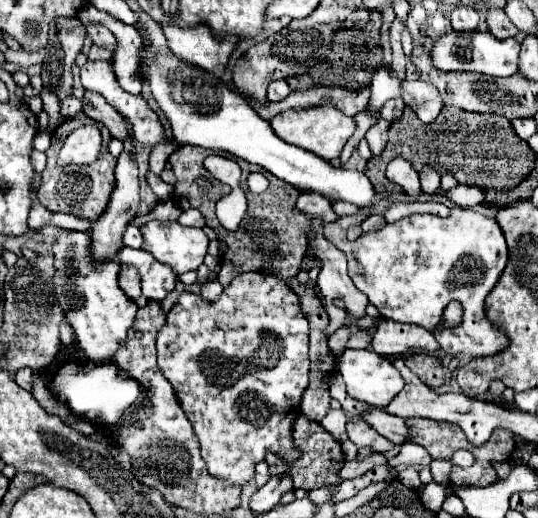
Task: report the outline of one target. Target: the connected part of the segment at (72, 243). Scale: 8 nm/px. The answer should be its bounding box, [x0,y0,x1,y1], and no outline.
[53,232,137,362]

